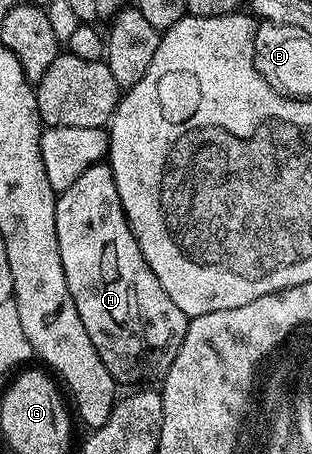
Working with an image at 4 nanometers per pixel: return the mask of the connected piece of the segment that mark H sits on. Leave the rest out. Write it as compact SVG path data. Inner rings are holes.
M99 163L85 169L63 193L57 194L54 210L64 279L80 315L80 323L84 323L84 331L88 331L88 339L92 339L92 347L96 347L104 367L108 367L119 386L134 385L137 381L150 383L153 377L165 378L180 351L188 318L176 303L172 303L168 291L164 291L160 279L144 259L122 210L109 164Z

